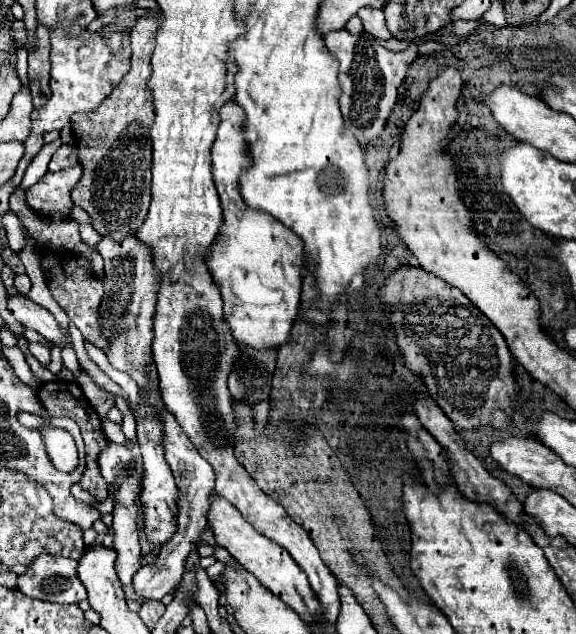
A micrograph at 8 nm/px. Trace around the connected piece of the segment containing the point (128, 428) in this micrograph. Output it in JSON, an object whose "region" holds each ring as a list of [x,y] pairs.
{"region":[[[115,396],[115,399],[116,399],[115,406],[121,411],[123,415],[122,431],[126,437],[126,440],[128,442],[138,443],[136,434],[136,421],[134,415],[127,408],[123,398]]]}

